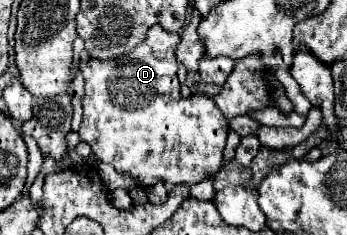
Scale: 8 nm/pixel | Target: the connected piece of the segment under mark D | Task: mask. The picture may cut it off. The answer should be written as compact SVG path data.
M154 25L148 29L146 33L146 39L140 41L136 45L136 49L132 49L128 55L120 55L116 61L100 61L100 59L88 59L86 63L80 63L80 71L82 71L82 65L84 65L84 87L86 87L86 97L82 101L82 109L84 109L84 119L82 119L82 127L78 131L80 139L86 141L90 147L92 147L92 153L104 161L104 163L110 163L118 173L126 173L130 177L134 177L140 185L144 185L146 189L156 185L158 181L164 181L164 187L168 191L172 191L174 187L178 185L194 185L194 183L200 183L204 181L208 175L216 173L220 167L222 167L222 151L224 151L224 145L226 145L226 135L228 135L228 127L226 127L226 119L224 115L220 113L220 109L216 109L214 101L206 94L192 94L188 98L183 98L180 95L180 83L178 83L178 77L176 77L176 45L180 43L180 35L178 33L170 33L170 31L164 31L160 25Z

